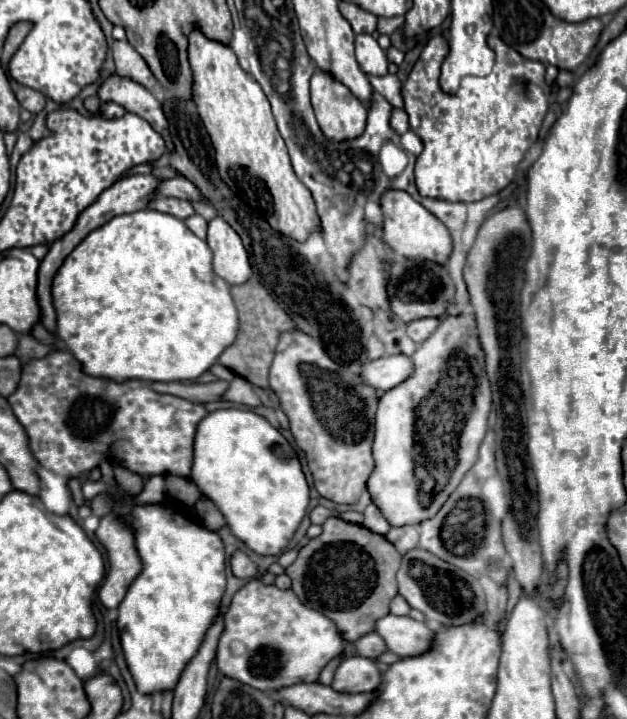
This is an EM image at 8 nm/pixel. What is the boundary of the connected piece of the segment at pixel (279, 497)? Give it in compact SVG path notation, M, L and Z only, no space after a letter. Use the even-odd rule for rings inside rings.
M221 408L199 422L191 480L221 510L231 534L259 556L281 554L309 508L309 484L293 446L251 410Z

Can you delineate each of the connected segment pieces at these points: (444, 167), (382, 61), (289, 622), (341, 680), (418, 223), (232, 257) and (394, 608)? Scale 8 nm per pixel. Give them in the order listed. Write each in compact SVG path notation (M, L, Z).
M433 36L427 42L401 88L405 112L409 114L409 124L423 142L423 152L417 156L415 164L415 184L419 194L425 198L447 202L479 202L487 196L499 194L513 182L517 164L523 160L525 152L539 136L539 128L547 114L551 94L551 86L545 82L545 66L541 62L523 58L517 50L503 44L499 36L489 36L487 44L497 54L493 72L485 78L463 78L461 88L455 96L443 94L439 88L439 68L449 50L443 36Z
M371 34L355 36L355 56L361 70L369 76L385 76L387 74L387 56Z
M251 580L235 592L225 612L225 632L217 648L217 670L257 690L277 692L295 682L317 682L325 664L341 656L343 650L345 642L335 624L303 606L293 590L279 590L277 586L265 586L261 580Z
M343 656L339 668L335 670L335 678L331 688L337 692L373 692L379 688L381 674L373 660L361 656Z
M385 190L381 194L381 212L383 212L383 240L405 258L431 258L433 262L445 264L451 254L451 234L443 222L439 222L429 210L415 202L403 190Z
M221 218L209 222L207 244L213 252L213 270L219 278L229 284L245 284L253 270L249 264L249 254L239 238L239 234Z
M395 596L393 600L391 600L391 614L397 614L397 616L403 616L403 614L409 614L409 610L411 610L411 606L405 602L405 598L403 596Z

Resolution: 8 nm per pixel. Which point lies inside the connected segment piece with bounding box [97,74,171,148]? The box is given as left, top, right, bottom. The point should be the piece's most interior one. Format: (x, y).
(133, 97)

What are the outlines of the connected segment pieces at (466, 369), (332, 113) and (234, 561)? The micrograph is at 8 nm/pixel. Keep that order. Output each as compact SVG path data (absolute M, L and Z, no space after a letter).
M449 314L439 318L437 330L427 340L419 342L411 356L415 366L413 376L379 398L373 440L375 468L371 480L367 480L367 490L371 482L371 500L381 508L391 526L419 524L433 518L459 486L465 472L477 462L477 452L487 432L493 394L485 372L485 352L479 336L471 334L471 328L477 328L473 314Z
M317 68L315 74L311 76L311 102L313 102L317 122L323 134L327 134L327 138L339 142L343 138L357 138L359 134L363 134L365 122L367 122L365 102L359 100L345 84L341 84L339 80L335 80L329 72L321 68Z
M231 558L231 570L239 578L249 578L255 576L257 566L249 558Z

